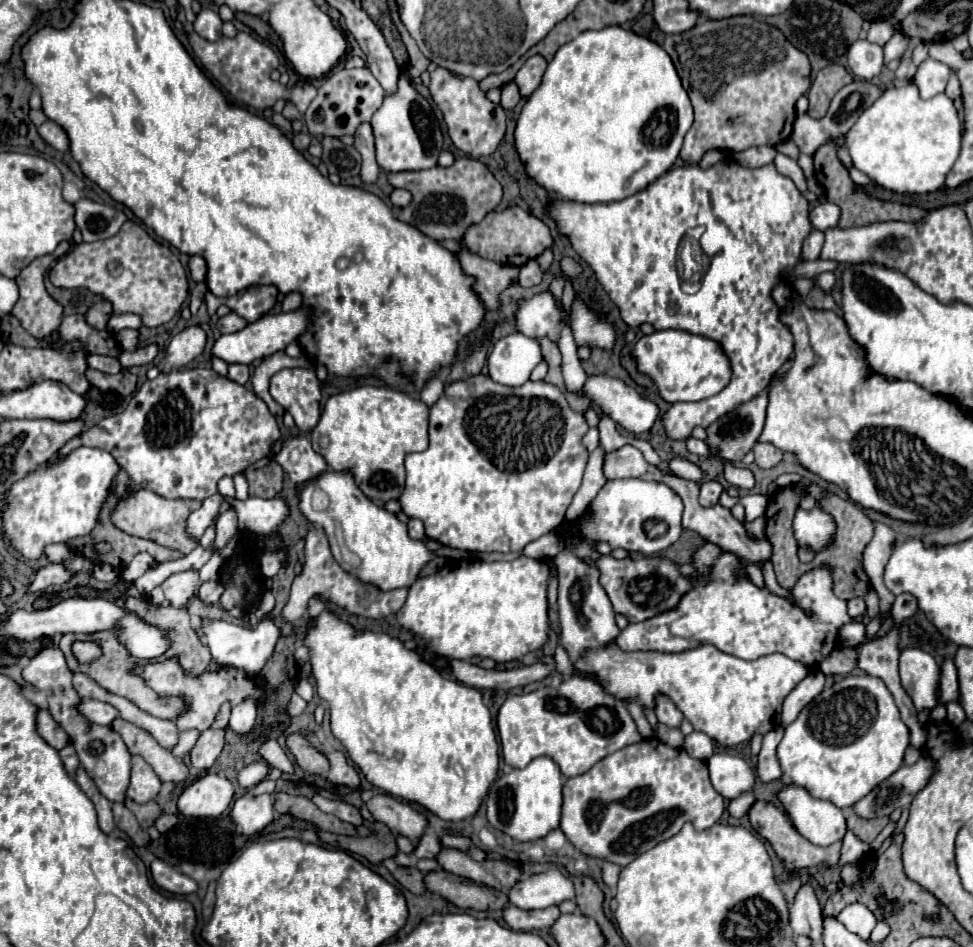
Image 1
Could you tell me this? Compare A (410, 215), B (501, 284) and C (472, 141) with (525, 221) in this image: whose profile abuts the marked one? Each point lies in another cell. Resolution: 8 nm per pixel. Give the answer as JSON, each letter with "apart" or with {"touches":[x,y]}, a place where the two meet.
{"A":{"touches":[475,224]},"B":{"touches":[492,259]},"C":"apart"}

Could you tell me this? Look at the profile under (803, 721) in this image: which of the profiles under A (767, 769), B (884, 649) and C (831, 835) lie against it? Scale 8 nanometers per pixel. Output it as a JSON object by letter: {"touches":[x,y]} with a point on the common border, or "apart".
{"A":{"touches":[777,755]},"B":{"touches":[894,702]},"C":{"touches":[813,796]}}

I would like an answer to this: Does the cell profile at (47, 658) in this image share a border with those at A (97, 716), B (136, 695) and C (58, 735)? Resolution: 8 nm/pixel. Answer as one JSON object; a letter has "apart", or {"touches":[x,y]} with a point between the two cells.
{"A":{"touches":[86,717]},"B":{"touches":[67,666]},"C":{"touches":[59,724]}}

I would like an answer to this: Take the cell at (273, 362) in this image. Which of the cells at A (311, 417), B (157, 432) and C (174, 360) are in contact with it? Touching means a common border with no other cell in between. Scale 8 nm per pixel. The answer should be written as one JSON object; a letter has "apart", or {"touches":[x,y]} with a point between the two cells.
{"A":{"touches":[271,378]},"B":{"touches":[265,403]},"C":"apart"}

